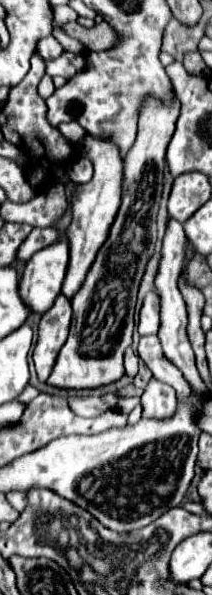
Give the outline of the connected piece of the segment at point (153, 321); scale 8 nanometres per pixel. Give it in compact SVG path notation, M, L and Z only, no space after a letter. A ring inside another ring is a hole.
M149 292L143 300L141 312L139 312L139 326L137 326L139 334L157 334L159 330L159 302L157 302L157 294Z

